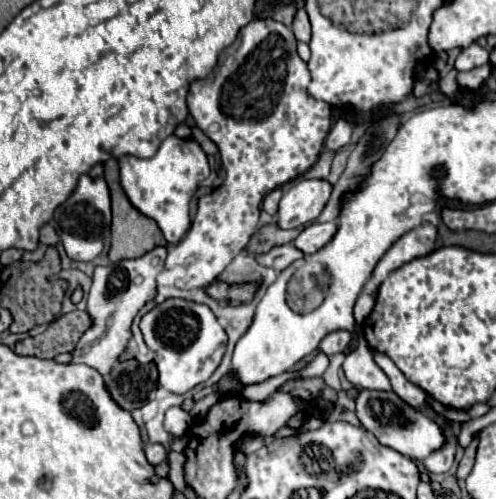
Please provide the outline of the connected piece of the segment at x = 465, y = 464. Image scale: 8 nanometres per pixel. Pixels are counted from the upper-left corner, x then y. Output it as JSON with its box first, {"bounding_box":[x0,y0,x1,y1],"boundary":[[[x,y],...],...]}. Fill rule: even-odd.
{"bounding_box":[457,437,477,479],"boundary":[[[473,437],[471,445],[465,449],[465,455],[463,455],[463,459],[461,459],[459,467],[457,467],[457,477],[459,479],[465,479],[469,475],[473,463],[475,463],[475,451],[477,451],[477,437]]]}

